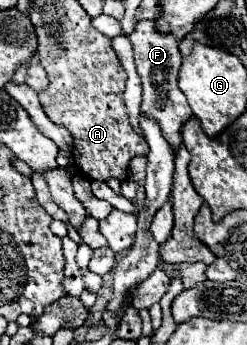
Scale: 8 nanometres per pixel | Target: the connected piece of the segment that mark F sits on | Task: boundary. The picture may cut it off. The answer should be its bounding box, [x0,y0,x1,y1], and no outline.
[128,20,192,154]

